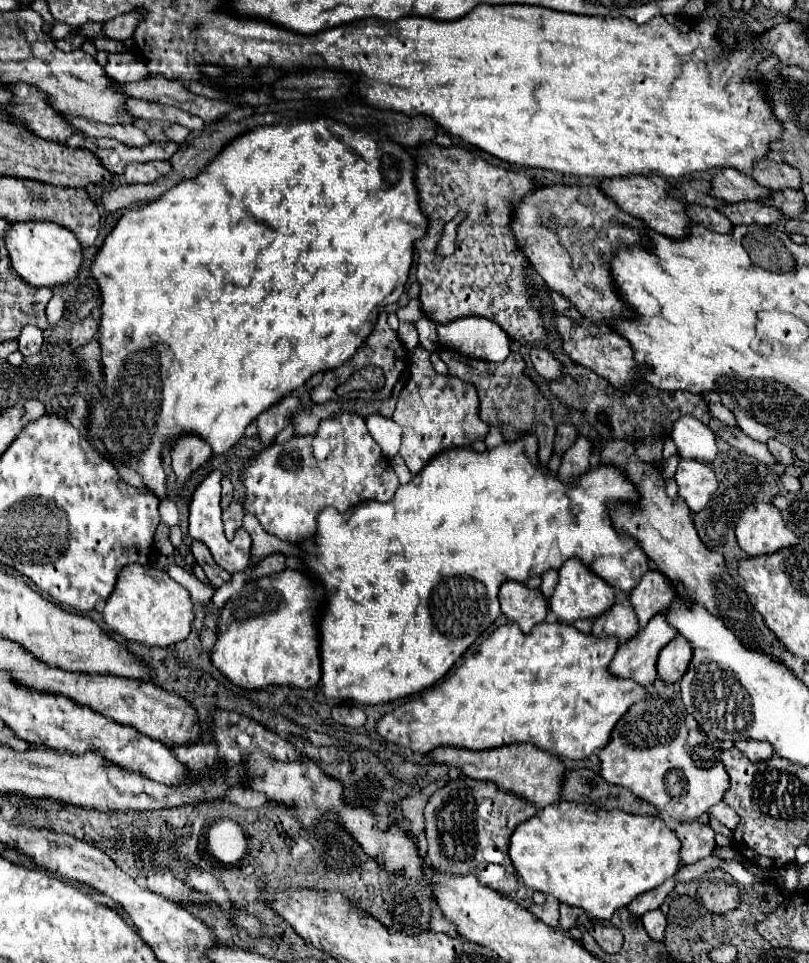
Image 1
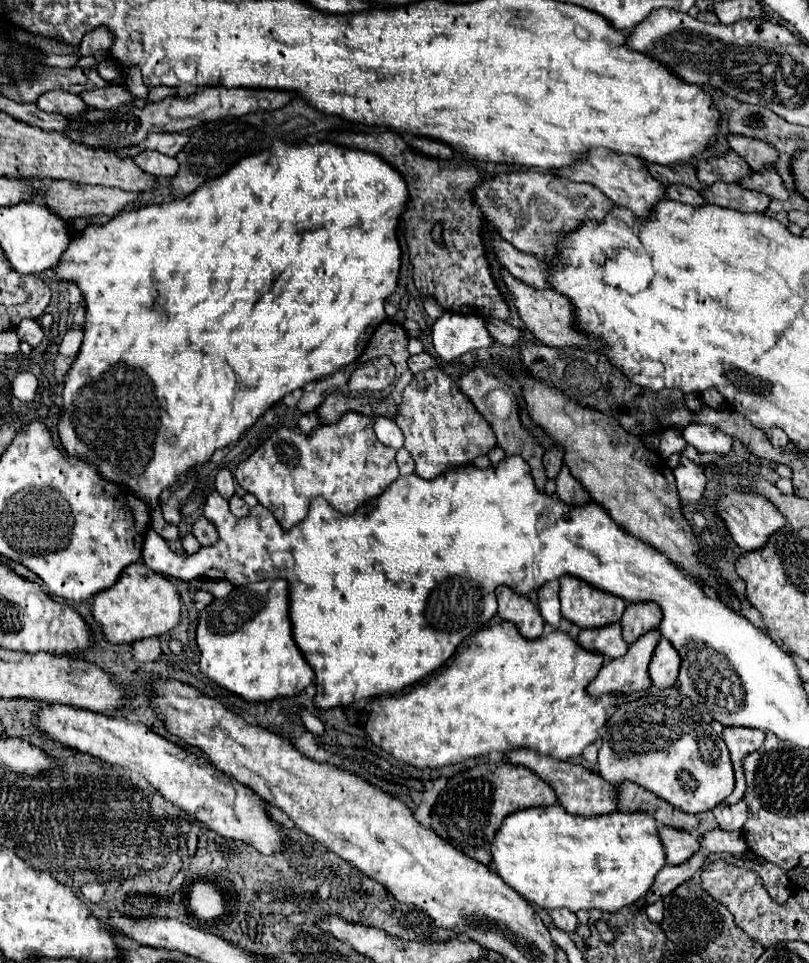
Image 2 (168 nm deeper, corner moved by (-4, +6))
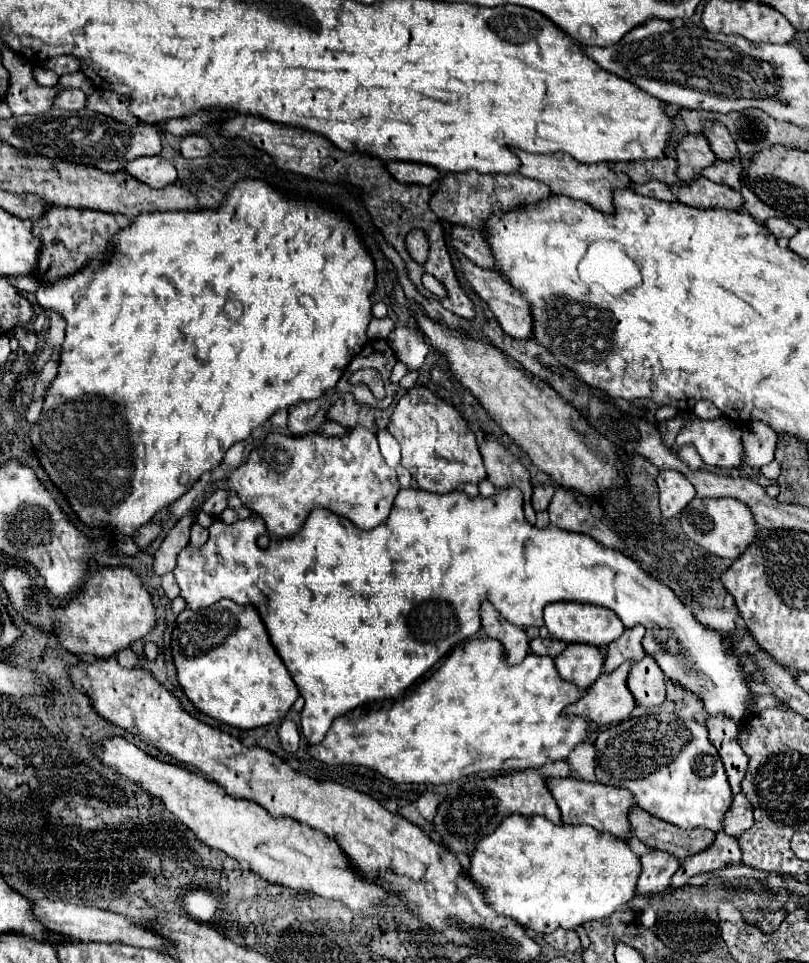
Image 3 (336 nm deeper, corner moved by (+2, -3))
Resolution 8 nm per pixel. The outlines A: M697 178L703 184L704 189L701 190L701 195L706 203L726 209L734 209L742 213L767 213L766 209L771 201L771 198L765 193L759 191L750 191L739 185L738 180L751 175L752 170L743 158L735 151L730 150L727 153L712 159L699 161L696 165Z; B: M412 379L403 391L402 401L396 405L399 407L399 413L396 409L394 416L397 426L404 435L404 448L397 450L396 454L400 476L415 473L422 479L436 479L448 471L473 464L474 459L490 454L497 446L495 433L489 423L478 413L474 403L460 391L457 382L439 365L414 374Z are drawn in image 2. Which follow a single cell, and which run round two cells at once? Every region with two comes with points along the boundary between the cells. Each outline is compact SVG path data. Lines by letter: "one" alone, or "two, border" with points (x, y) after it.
A: two, border (737, 182), (716, 181), (704, 188)
B: two, border (404, 447), (412, 458), (415, 472)

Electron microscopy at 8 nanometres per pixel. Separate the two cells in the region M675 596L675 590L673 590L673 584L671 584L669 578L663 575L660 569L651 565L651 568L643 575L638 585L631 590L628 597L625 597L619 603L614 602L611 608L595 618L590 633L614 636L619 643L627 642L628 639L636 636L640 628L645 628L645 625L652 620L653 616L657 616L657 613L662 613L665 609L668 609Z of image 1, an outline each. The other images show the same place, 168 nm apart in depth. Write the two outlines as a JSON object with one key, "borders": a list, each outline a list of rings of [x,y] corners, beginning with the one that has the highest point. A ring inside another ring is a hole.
{"borders":[[[[651,565],[637,586],[628,594],[630,606],[634,610],[640,628],[652,620],[657,613],[664,612],[676,596],[673,584],[660,569]]],[[[628,597],[619,603],[614,602],[611,608],[595,618],[590,633],[602,636],[614,636],[619,643],[627,642],[640,630],[637,617],[630,606]]]]}

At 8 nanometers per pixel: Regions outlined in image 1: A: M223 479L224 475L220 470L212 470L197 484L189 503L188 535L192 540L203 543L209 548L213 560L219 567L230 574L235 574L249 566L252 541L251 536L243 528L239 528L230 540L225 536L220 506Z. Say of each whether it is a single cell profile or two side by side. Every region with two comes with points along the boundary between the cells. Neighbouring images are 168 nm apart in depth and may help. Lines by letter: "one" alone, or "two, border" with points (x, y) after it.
A: one

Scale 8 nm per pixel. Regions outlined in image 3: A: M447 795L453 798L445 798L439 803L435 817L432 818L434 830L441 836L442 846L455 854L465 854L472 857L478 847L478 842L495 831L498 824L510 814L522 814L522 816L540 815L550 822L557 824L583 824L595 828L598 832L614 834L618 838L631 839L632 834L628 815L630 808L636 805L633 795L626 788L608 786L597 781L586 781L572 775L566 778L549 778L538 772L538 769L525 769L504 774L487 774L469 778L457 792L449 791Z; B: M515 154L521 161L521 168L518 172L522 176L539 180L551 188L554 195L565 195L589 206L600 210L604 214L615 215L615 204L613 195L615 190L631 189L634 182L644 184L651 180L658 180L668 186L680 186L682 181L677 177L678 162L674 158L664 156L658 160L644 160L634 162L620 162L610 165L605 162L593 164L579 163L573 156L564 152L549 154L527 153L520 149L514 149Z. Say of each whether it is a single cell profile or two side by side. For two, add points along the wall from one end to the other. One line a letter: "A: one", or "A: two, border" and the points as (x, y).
A: two, border (546, 778), (546, 788), (560, 811), (562, 822)
B: two, border (612, 165), (616, 171), (622, 171), (633, 182)

